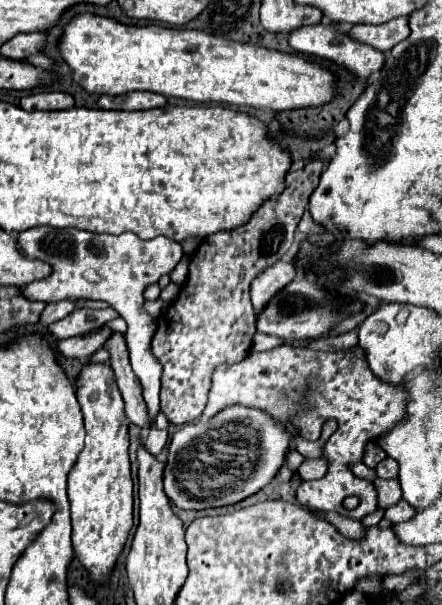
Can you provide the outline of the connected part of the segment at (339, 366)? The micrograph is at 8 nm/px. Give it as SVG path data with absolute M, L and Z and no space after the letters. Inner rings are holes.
M290 345L264 353L250 351L244 361L236 365L218 365L214 369L212 389L204 411L220 411L232 403L266 409L278 419L290 417L308 441L316 441L322 433L322 425L328 419L336 419L338 431L324 445L324 457L330 463L328 473L316 481L302 481L296 495L298 503L312 511L336 511L356 521L376 511L378 501L374 485L354 477L348 465L362 459L368 441L374 441L404 417L406 391L376 379L360 347L346 353L296 349ZM350 495L360 497L360 505L352 511L342 505Z

